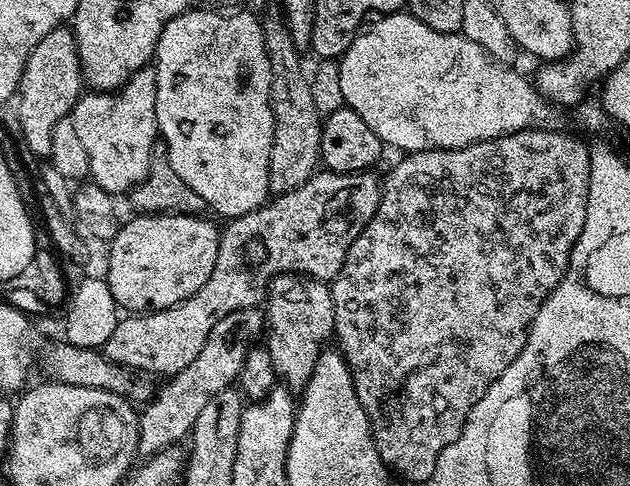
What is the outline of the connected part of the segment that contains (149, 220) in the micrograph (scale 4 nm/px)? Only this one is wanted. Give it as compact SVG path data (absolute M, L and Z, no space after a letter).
M150 213L147 215L133 216L133 221L125 220L121 224L120 229L114 235L114 239L107 246L108 249L108 273L106 272L106 280L110 291L114 295L117 306L121 310L127 311L129 314L159 314L161 310L174 307L176 304L182 303L186 299L190 299L190 295L194 295L201 287L202 283L206 283L206 279L210 279L210 271L214 271L214 259L218 259L218 247L222 240L222 234L216 230L216 225L212 221L207 221L207 216L201 215L182 215L181 213Z

